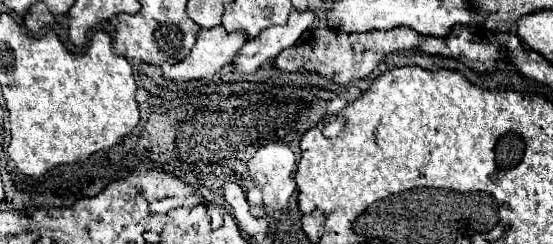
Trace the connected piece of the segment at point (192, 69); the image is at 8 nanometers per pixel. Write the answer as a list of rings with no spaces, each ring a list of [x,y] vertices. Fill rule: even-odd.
[[[223,26],[201,30],[191,54],[179,64],[163,64],[161,74],[173,80],[199,80],[213,76],[235,58],[237,50],[245,42],[247,36],[239,36],[239,32],[227,32]]]

